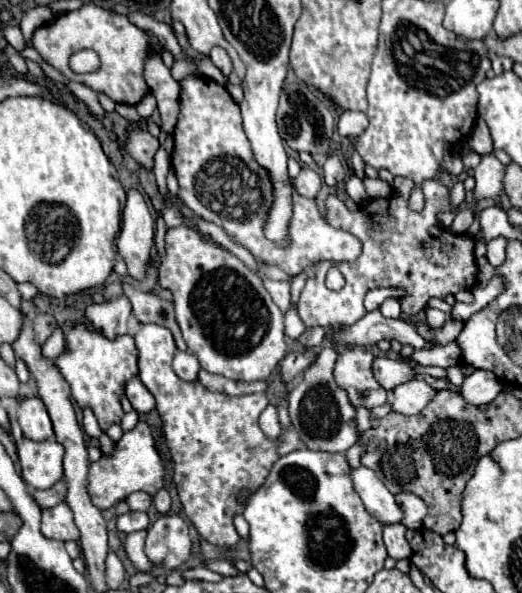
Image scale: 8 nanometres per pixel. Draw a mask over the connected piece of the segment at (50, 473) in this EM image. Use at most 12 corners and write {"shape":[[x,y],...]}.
{"shape":[[23,438],[17,448],[23,480],[51,488],[63,478],[65,448]]}

